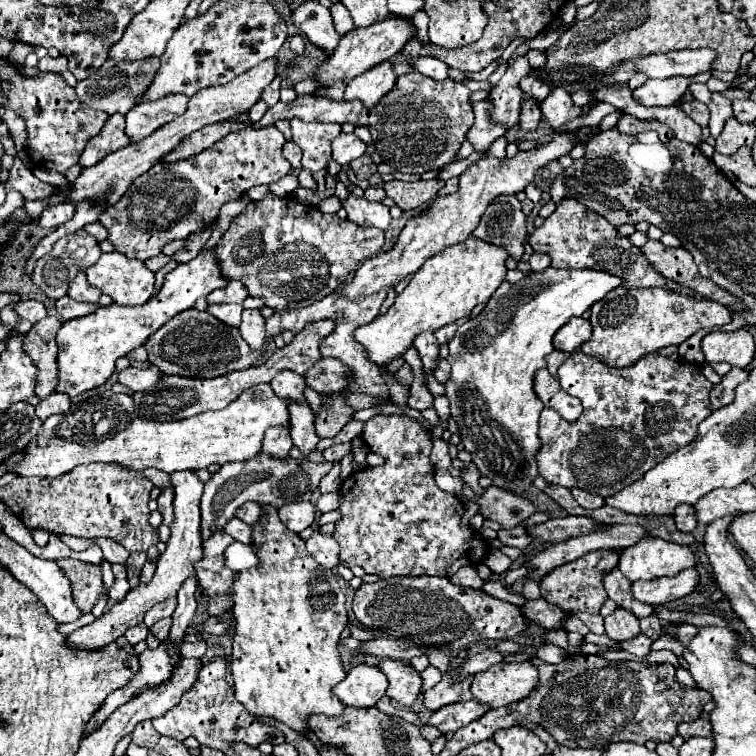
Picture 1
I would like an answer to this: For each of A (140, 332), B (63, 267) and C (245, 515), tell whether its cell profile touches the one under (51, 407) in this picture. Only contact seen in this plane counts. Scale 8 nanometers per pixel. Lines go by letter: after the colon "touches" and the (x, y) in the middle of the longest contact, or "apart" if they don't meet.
A: touches (64, 392)
B: apart
C: apart

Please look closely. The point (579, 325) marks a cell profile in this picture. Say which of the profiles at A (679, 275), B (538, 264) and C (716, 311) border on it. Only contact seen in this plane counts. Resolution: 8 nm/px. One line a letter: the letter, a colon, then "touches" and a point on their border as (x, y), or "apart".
A: apart
B: apart
C: touches (590, 335)

